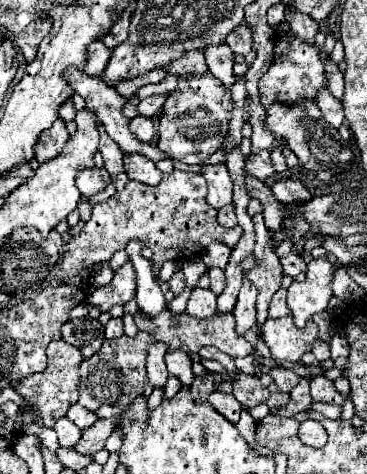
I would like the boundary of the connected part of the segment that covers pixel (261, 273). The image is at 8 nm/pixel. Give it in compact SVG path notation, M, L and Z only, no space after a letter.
M262 214L252 216L252 220L254 220L254 228L256 228L256 248L254 248L252 256L256 260L254 260L254 268L250 272L246 272L246 278L250 278L250 282L258 288L256 310L258 310L258 326L262 326L262 322L266 320L266 310L268 310L270 298L280 288L284 274L282 274L282 266L278 264L278 256L274 254L272 246L268 244L268 232L266 232Z

